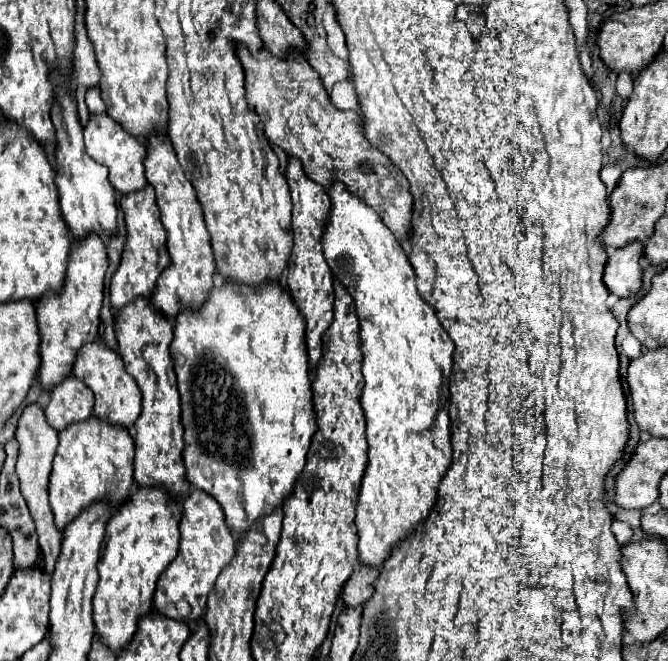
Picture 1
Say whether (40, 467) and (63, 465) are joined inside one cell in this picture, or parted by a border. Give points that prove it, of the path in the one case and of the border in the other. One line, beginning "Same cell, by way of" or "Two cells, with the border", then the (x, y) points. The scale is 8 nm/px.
Two cells, with the border (58, 432), (59, 446), (52, 464), (48, 492), (49, 503), (54, 513), (55, 525), (57, 526), (57, 529), (60, 529), (62, 532)

